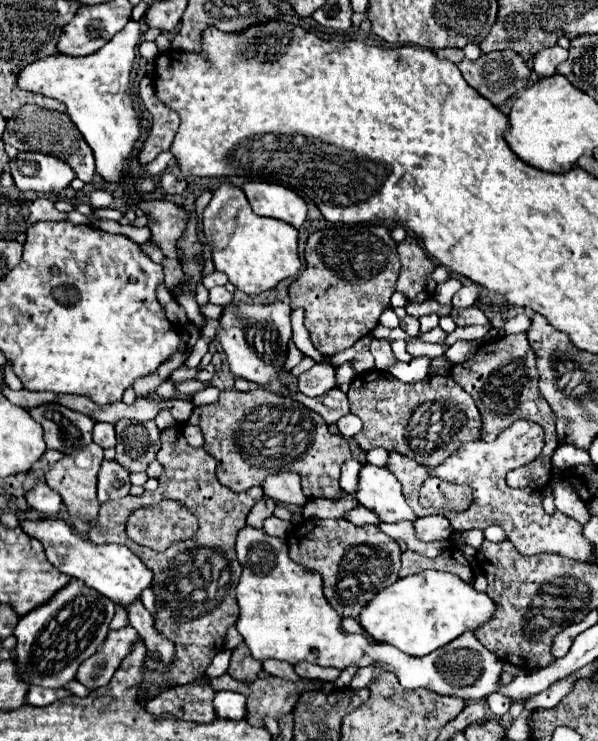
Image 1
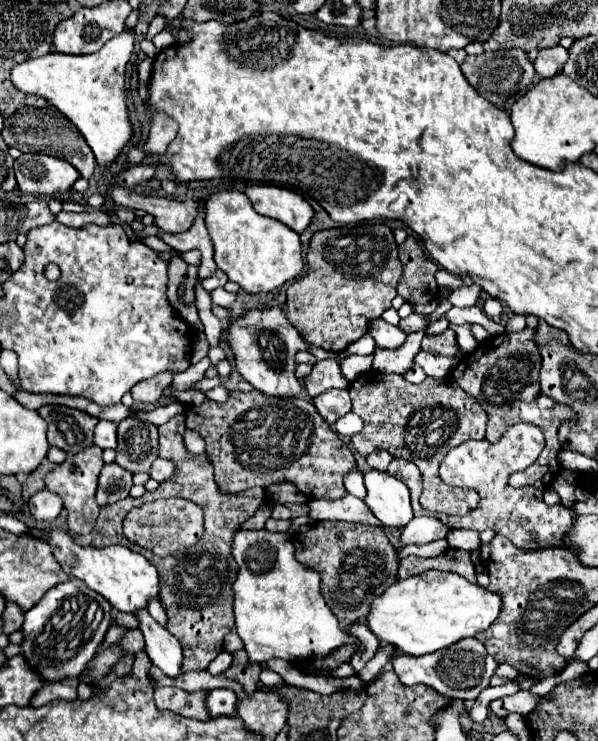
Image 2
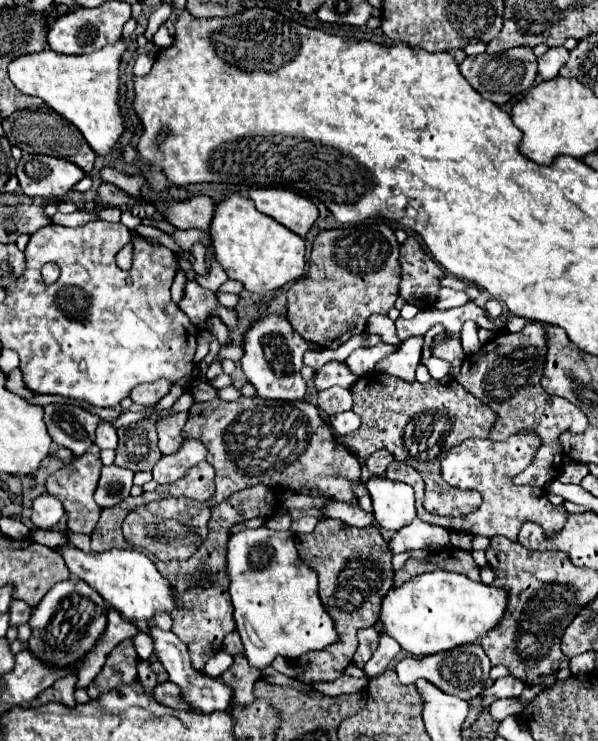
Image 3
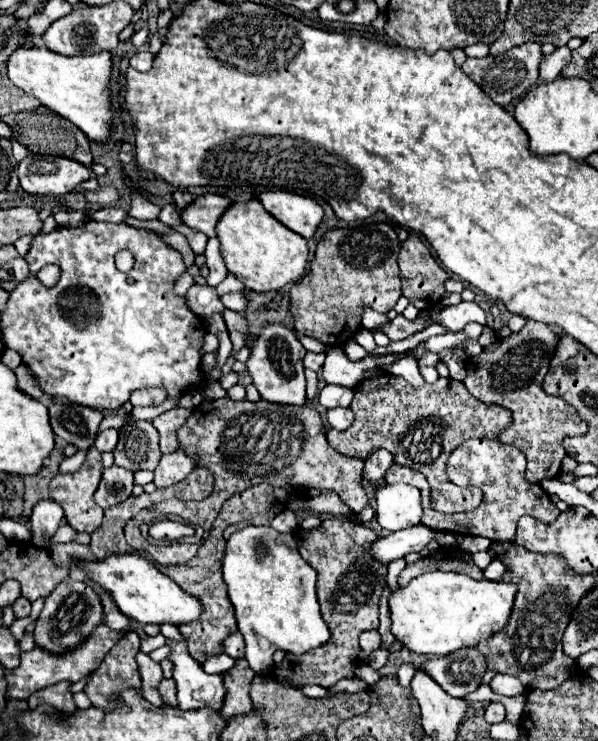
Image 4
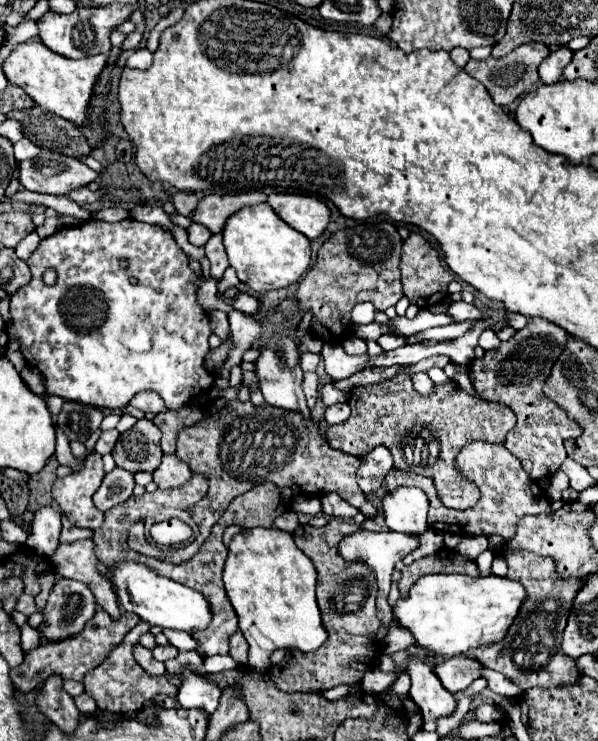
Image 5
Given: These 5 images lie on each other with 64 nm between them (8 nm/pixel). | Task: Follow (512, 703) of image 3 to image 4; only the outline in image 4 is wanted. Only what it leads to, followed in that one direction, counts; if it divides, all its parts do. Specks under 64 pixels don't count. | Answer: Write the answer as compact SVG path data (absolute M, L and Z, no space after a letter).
M490 704L490 706L486 706L486 710L484 710L484 720L486 720L488 724L502 722L502 720L504 720L504 706L502 706L502 704Z

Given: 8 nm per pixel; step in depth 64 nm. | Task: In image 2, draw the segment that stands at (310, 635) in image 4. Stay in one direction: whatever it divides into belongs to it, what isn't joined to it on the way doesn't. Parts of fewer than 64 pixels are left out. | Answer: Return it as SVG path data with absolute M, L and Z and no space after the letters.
M238 530L232 542L232 556L238 564L236 582L232 584L234 590L234 616L236 616L236 632L244 642L244 650L248 652L250 662L266 664L272 658L284 660L304 660L304 658L320 658L334 648L340 648L348 642L360 644L358 638L344 634L338 628L336 616L326 606L320 594L320 574L304 568L294 558L294 544L290 542L288 534L270 534L264 530Z

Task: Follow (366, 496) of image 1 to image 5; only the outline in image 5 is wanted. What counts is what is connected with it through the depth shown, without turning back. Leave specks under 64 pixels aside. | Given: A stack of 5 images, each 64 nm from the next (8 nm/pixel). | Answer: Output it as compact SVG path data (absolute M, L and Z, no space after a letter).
M398 488L398 492L390 492L384 496L382 514L386 518L386 524L394 532L402 532L408 536L422 536L428 530L428 498L420 488Z

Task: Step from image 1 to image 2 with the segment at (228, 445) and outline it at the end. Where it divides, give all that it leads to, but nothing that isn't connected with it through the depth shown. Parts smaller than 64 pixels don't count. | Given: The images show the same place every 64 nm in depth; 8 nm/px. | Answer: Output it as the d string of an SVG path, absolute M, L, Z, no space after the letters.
M234 390L228 402L212 402L206 400L200 406L188 406L186 410L186 428L196 430L204 442L208 458L216 472L216 484L220 492L242 492L254 486L272 486L280 482L294 484L306 498L326 498L338 500L348 492L344 488L344 476L356 468L356 460L352 450L338 438L334 430L326 424L326 420L318 414L312 402L304 398L292 400L276 400L270 396L260 396L260 392L252 390L248 394Z

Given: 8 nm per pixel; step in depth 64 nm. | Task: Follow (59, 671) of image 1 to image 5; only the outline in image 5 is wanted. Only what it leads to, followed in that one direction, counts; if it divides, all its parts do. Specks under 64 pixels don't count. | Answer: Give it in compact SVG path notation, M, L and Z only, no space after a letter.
M60 578L48 598L46 610L44 610L44 624L38 628L48 640L60 640L64 636L72 636L78 630L84 628L84 622L88 622L96 612L96 600L92 596L92 592L76 580L68 580L68 578Z

